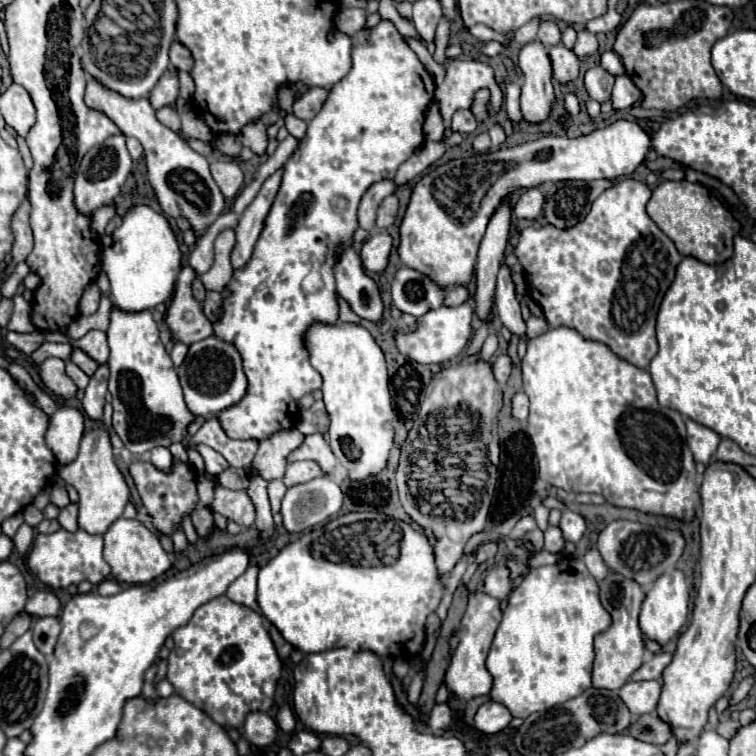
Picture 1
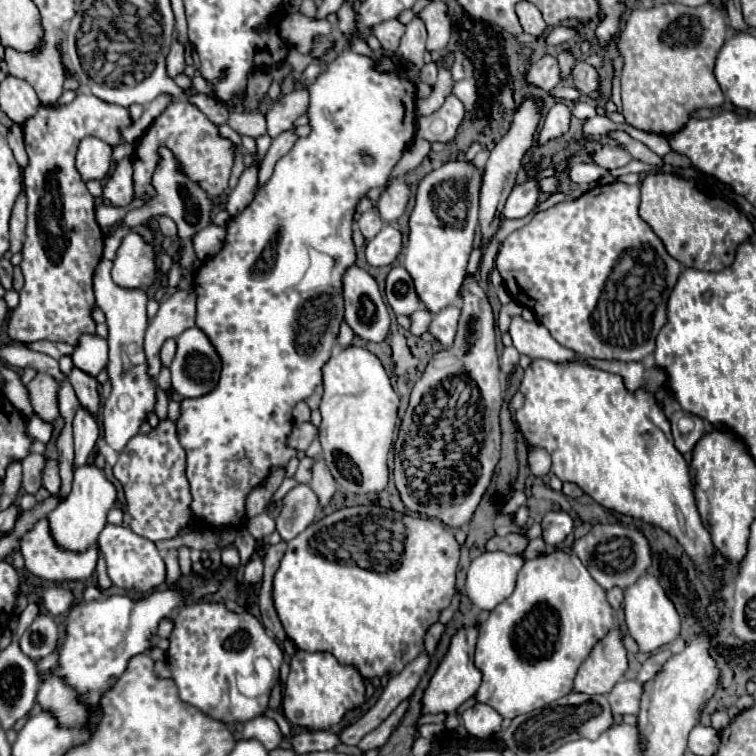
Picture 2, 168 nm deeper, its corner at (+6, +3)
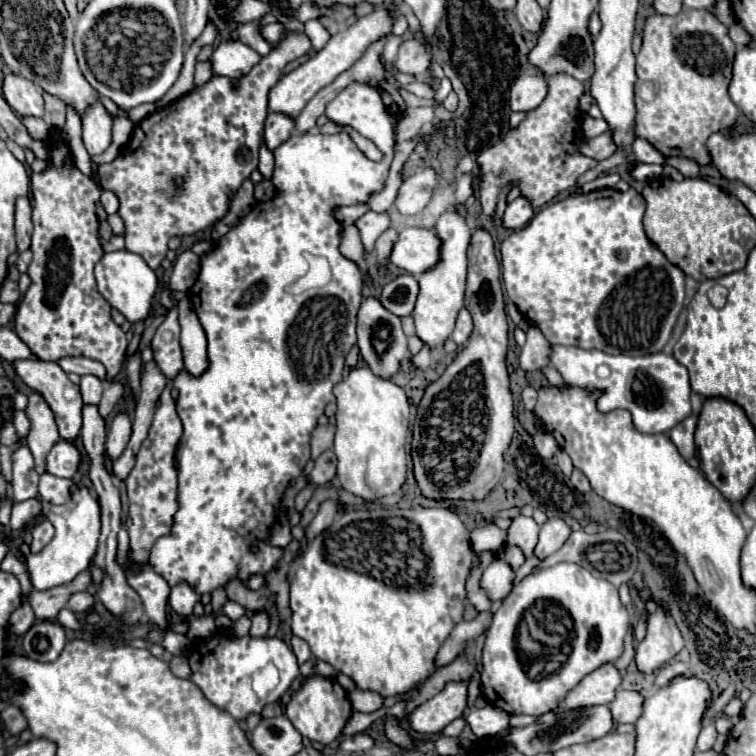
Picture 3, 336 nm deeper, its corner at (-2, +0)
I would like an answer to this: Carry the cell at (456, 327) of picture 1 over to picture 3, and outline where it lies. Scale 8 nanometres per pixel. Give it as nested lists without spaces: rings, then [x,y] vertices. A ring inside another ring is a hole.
[[[462,308],[460,314],[458,314],[458,320],[456,320],[456,328],[454,328],[454,332],[452,332],[450,338],[458,346],[464,346],[466,340],[470,338],[470,334],[472,334],[472,316],[470,316],[470,312],[466,308]]]

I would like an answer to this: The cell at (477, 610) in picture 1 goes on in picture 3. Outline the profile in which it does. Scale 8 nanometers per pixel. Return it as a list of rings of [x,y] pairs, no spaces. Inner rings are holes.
[[[448,682],[440,694],[416,706],[416,710],[406,716],[410,730],[420,734],[438,734],[444,726],[464,714],[466,690],[468,682]]]

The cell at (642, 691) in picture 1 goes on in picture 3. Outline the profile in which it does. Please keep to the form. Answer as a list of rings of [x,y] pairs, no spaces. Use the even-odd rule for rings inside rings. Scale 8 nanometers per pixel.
[[[616,690],[616,698],[608,704],[612,710],[612,718],[616,724],[634,724],[642,714],[644,698],[638,692],[630,690]]]

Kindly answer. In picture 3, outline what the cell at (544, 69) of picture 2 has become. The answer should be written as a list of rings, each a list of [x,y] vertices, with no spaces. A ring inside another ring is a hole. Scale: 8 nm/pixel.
[[[542,74],[520,76],[510,90],[510,110],[512,112],[530,112],[546,98],[548,86]]]

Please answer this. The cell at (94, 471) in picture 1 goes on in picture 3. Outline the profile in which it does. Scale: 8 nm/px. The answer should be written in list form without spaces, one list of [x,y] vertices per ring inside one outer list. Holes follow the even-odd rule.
[[[78,488],[72,494],[72,500],[62,506],[44,502],[41,498],[38,500],[42,504],[42,512],[46,514],[46,518],[54,524],[56,534],[42,552],[31,553],[24,542],[20,548],[26,553],[26,568],[32,586],[36,590],[50,590],[54,586],[72,582],[82,570],[90,566],[90,560],[96,554],[96,546],[100,538],[100,506],[96,496],[88,488]]]

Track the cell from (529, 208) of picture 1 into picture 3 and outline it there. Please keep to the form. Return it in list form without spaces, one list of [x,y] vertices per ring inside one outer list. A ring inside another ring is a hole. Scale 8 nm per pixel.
[[[520,196],[506,206],[504,216],[502,216],[502,226],[510,228],[510,230],[520,230],[530,222],[532,216],[534,216],[534,210],[532,210],[530,202]]]

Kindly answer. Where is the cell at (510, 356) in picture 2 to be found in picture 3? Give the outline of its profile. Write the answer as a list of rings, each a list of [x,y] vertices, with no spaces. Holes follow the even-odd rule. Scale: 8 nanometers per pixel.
[[[530,326],[526,336],[528,336],[528,340],[526,340],[522,354],[520,354],[522,370],[530,372],[530,370],[546,368],[550,364],[548,354],[552,352],[552,344],[544,338],[544,334],[536,326]]]

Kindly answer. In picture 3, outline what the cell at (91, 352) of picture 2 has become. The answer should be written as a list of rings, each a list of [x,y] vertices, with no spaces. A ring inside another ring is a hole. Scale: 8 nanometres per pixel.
[[[82,376],[82,382],[80,382],[80,394],[82,394],[82,402],[84,404],[92,404],[96,406],[102,398],[102,382],[96,378],[96,376]]]

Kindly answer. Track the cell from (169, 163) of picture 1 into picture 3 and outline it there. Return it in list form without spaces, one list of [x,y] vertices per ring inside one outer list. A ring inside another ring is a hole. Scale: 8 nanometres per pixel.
[[[186,250],[184,254],[178,256],[178,260],[174,264],[170,288],[178,290],[178,292],[188,292],[192,288],[194,280],[198,278],[198,272],[200,272],[200,258],[192,250]]]

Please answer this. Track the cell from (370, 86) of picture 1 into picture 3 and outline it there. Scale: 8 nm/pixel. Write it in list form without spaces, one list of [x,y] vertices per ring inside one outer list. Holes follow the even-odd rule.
[[[350,84],[348,88],[344,88],[328,106],[326,106],[326,116],[338,124],[348,124],[352,126],[360,136],[372,140],[378,150],[382,152],[382,160],[380,162],[370,162],[362,150],[358,150],[356,142],[350,138],[350,134],[342,132],[342,134],[334,134],[334,136],[290,136],[284,144],[280,144],[272,154],[276,160],[274,166],[274,174],[272,174],[272,184],[278,190],[278,196],[272,198],[270,202],[258,202],[252,212],[238,224],[234,226],[208,254],[204,254],[200,258],[200,274],[198,280],[194,282],[192,290],[190,290],[190,302],[200,318],[200,324],[208,336],[208,370],[204,370],[204,374],[200,374],[200,378],[192,378],[192,374],[188,374],[188,370],[180,370],[180,374],[176,376],[176,388],[180,392],[178,400],[176,400],[176,410],[178,416],[182,420],[184,426],[184,434],[176,446],[176,470],[178,470],[178,512],[176,518],[172,522],[172,530],[166,536],[160,536],[156,540],[156,544],[150,550],[150,566],[170,584],[182,584],[186,582],[188,586],[192,586],[192,590],[196,590],[196,594],[206,594],[206,592],[214,592],[216,588],[226,586],[230,580],[238,578],[240,582],[248,582],[248,578],[252,574],[268,574],[270,570],[276,568],[278,560],[284,554],[284,548],[272,546],[270,544],[270,532],[274,528],[274,524],[278,522],[278,510],[280,510],[280,502],[284,496],[284,490],[288,488],[290,480],[298,478],[306,466],[306,462],[310,460],[310,432],[316,428],[318,424],[318,416],[324,414],[324,408],[328,402],[334,402],[334,394],[332,388],[342,382],[344,378],[344,356],[346,352],[356,344],[356,314],[362,302],[362,274],[358,270],[358,266],[344,258],[338,250],[340,244],[340,232],[342,226],[340,222],[336,222],[334,218],[334,208],[338,206],[350,206],[350,204],[364,204],[368,200],[368,196],[372,192],[382,190],[384,180],[388,176],[388,168],[394,156],[394,128],[396,128],[396,116],[392,116],[386,106],[382,104],[380,92],[372,86],[366,84]],[[352,338],[352,340],[350,340]],[[252,546],[258,546],[258,554],[252,552]]]

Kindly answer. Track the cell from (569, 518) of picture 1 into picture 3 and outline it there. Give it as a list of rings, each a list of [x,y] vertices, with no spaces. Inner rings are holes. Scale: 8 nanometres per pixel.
[[[560,518],[548,520],[548,522],[540,528],[540,538],[538,538],[538,544],[536,544],[536,548],[534,548],[534,556],[536,556],[538,560],[542,560],[542,558],[554,554],[554,552],[566,542],[568,534],[570,534],[570,528],[566,526],[564,520],[560,520]]]

